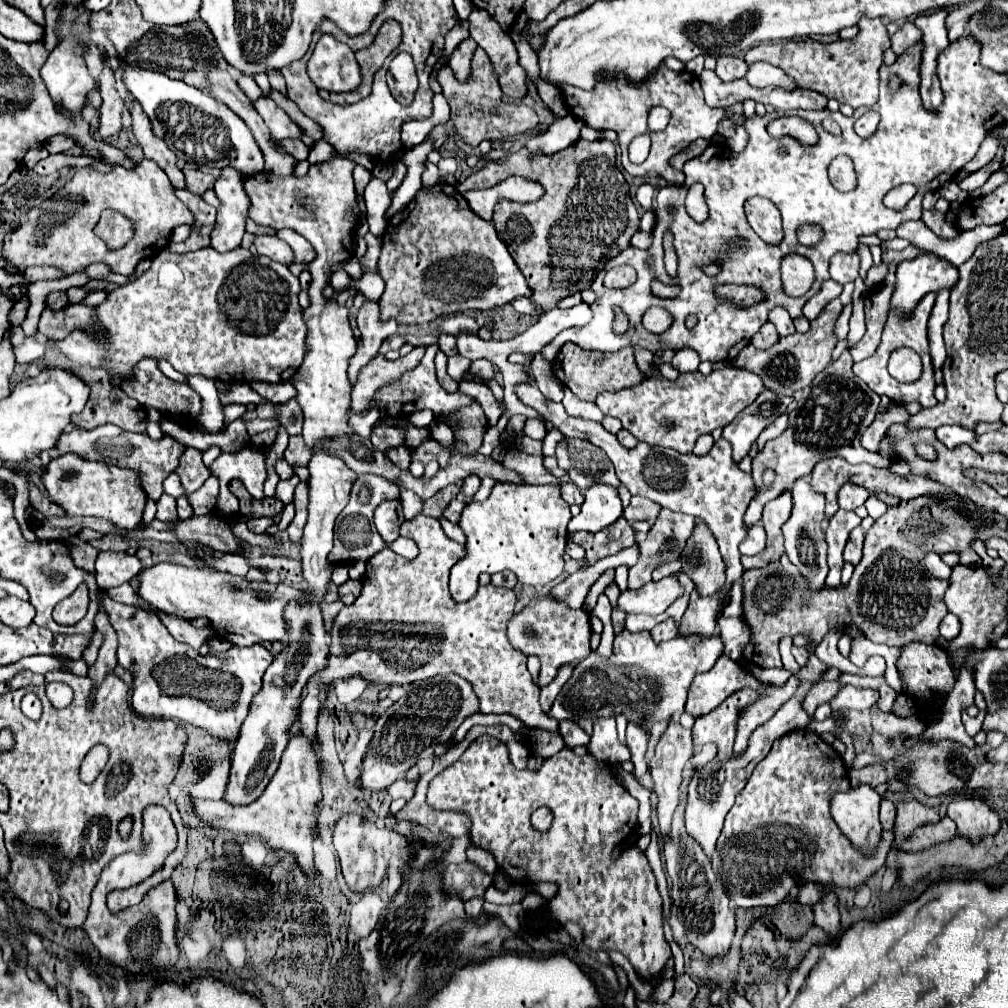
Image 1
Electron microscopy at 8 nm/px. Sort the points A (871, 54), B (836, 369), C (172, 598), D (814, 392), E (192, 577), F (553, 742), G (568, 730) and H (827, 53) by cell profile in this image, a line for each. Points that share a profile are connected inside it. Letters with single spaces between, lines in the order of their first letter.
A H
B D
C E
F
G

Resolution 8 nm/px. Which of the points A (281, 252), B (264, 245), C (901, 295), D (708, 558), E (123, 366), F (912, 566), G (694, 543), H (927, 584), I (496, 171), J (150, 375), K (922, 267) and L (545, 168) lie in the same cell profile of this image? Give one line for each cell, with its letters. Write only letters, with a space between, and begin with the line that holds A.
A B
C K
D G
E
F H
I L
J

